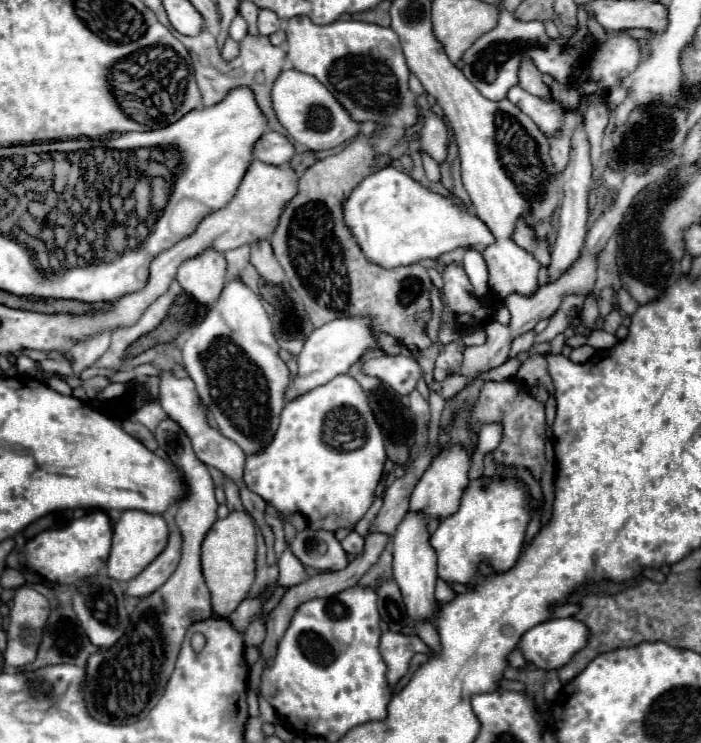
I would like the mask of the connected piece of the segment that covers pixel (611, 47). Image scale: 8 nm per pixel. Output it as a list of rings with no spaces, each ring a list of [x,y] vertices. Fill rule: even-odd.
[[[606,31],[604,43],[594,51],[594,61],[588,61],[592,79],[602,89],[612,89],[620,85],[640,63],[638,39],[630,37],[626,31]]]

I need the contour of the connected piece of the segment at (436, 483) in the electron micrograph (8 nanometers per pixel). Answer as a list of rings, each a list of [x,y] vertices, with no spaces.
[[[456,443],[456,445],[444,447],[438,453],[438,457],[430,463],[430,467],[424,471],[422,479],[418,481],[418,485],[410,497],[410,511],[422,511],[430,519],[434,519],[434,517],[446,519],[446,517],[450,517],[450,513],[456,513],[460,499],[464,495],[464,489],[468,487],[470,463],[472,463],[472,457],[468,455],[468,451],[462,445]]]

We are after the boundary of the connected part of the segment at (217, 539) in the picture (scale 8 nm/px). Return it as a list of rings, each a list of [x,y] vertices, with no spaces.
[[[234,511],[212,525],[202,543],[202,569],[212,593],[214,613],[228,617],[248,597],[256,575],[256,527],[248,513]]]

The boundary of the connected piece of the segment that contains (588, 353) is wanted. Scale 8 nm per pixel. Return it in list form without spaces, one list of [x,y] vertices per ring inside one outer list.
[[[582,345],[582,347],[578,347],[578,349],[572,349],[570,361],[572,361],[572,363],[584,363],[584,361],[588,361],[588,359],[592,357],[592,353],[594,353],[594,347]]]

